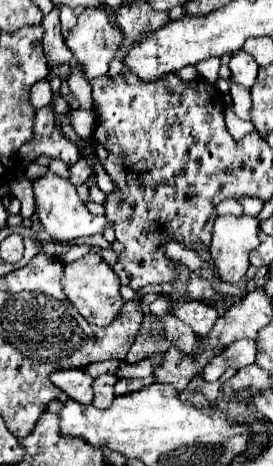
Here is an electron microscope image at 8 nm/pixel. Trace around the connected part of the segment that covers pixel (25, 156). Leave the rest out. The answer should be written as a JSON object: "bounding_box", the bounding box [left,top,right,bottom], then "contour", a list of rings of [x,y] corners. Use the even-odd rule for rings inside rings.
{"bounding_box":[20,105,80,165],"contour":[[[46,105],[36,111],[36,125],[34,125],[34,139],[20,147],[20,159],[24,165],[34,161],[40,155],[48,155],[52,159],[62,159],[66,165],[72,165],[80,159],[76,145],[66,139],[54,127],[54,113],[52,107]]]}

